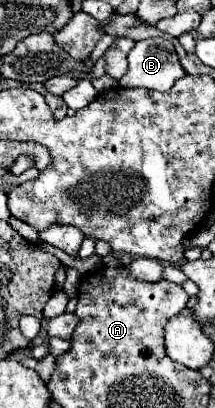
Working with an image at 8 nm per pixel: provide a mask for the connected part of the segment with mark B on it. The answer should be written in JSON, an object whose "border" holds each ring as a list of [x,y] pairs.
{"border":[[[148,38],[136,42],[128,54],[128,72],[120,78],[122,88],[152,88],[168,92],[186,72],[178,62],[174,44],[166,38]]]}

